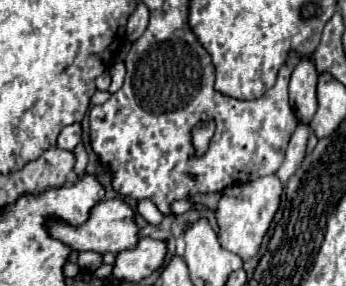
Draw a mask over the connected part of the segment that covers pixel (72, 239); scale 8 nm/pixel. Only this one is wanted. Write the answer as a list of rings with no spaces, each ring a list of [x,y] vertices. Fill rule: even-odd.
[[[119,197],[115,199],[103,199],[99,201],[91,213],[89,219],[83,225],[69,225],[61,219],[49,219],[47,221],[47,229],[49,235],[61,243],[65,243],[67,247],[71,247],[73,251],[97,251],[97,253],[119,253],[125,249],[131,249],[137,245],[139,235],[137,235],[137,223],[135,223],[135,213],[133,209]]]

